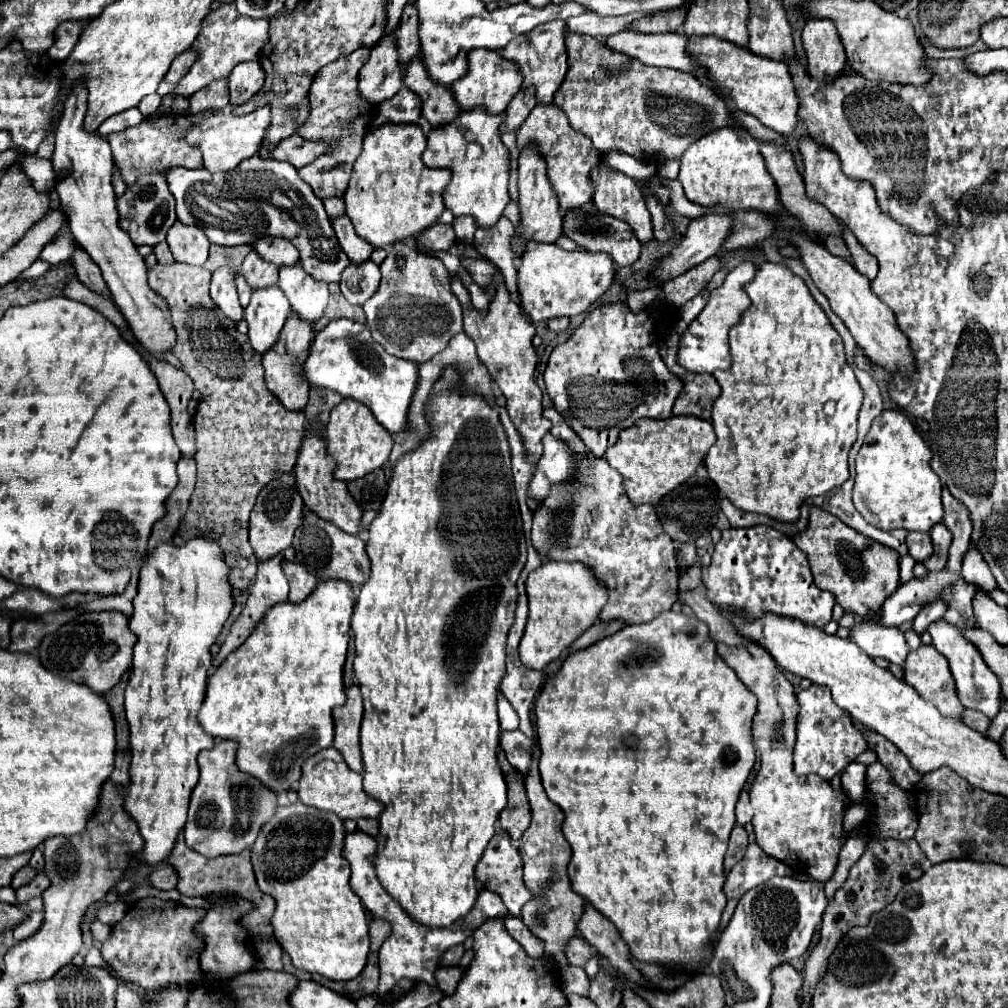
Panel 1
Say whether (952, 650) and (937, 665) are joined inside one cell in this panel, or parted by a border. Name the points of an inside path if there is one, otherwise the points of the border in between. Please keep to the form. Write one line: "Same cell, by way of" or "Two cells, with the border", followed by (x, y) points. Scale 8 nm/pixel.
Two cells, with the border (932, 644), (938, 650), (938, 653), (944, 655), (948, 660), (950, 671), (953, 675), (953, 682), (956, 684), (957, 698), (960, 699), (965, 709)

